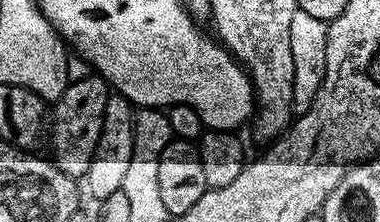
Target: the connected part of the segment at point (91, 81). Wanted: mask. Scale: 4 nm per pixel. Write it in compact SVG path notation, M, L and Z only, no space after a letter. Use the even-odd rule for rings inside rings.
M90 74L80 80L72 79L64 89L62 96L54 101L55 113L49 116L49 136L51 132L51 152L53 163L66 176L86 177L89 166L95 157L95 151L101 138L105 106L109 95L109 85L102 76Z

